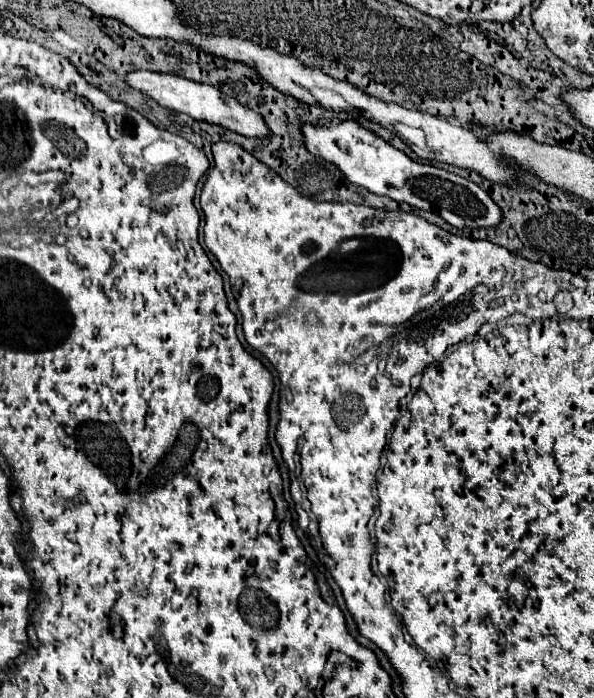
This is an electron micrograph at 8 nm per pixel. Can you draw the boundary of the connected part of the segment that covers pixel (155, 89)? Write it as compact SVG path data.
M129 71L125 75L125 83L131 89L137 89L145 95L149 95L151 99L155 99L161 107L177 111L177 113L185 113L197 121L207 121L207 123L215 123L221 125L229 131L241 133L245 137L267 137L267 125L263 123L261 115L243 107L237 99L223 95L217 87L207 85L207 83L197 83L191 79L183 79L181 75L173 75L173 73L155 73L155 71Z

